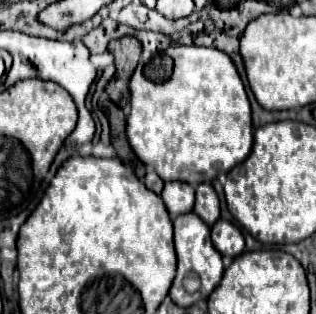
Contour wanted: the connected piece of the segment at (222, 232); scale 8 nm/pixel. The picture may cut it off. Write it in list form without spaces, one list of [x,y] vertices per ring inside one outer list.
[[[219,219],[211,227],[211,241],[223,257],[237,257],[245,247],[245,239],[243,239],[243,233],[239,231],[239,227],[225,219]]]

